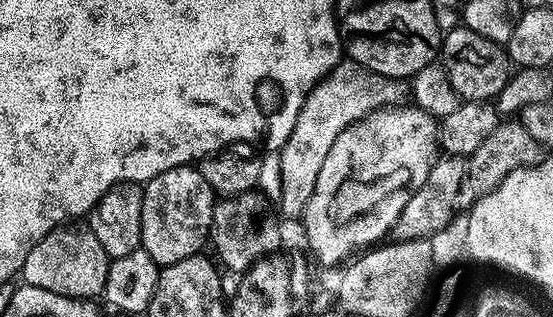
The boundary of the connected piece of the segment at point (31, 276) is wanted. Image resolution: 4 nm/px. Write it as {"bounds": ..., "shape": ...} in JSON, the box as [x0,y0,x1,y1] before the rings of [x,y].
{"bounds":[22,227,109,300],"shape":[[[57,227],[49,234],[45,234],[41,242],[32,246],[29,258],[25,258],[23,263],[22,283],[29,288],[49,290],[53,294],[61,294],[74,300],[102,297],[109,258],[101,242],[97,242],[97,238],[91,233],[90,227],[71,227]]]}

